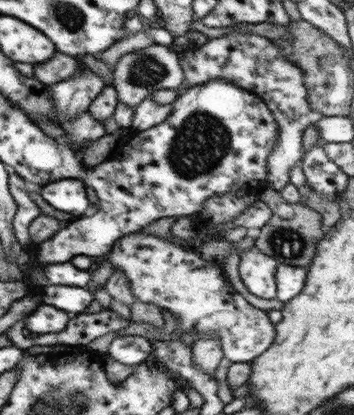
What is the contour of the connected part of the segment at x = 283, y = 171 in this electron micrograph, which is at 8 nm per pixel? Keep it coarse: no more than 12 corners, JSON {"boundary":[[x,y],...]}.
{"boundary":[[232,31],[178,52],[184,88],[218,78],[263,100],[279,128],[265,164],[290,183],[323,117],[270,39]]}

